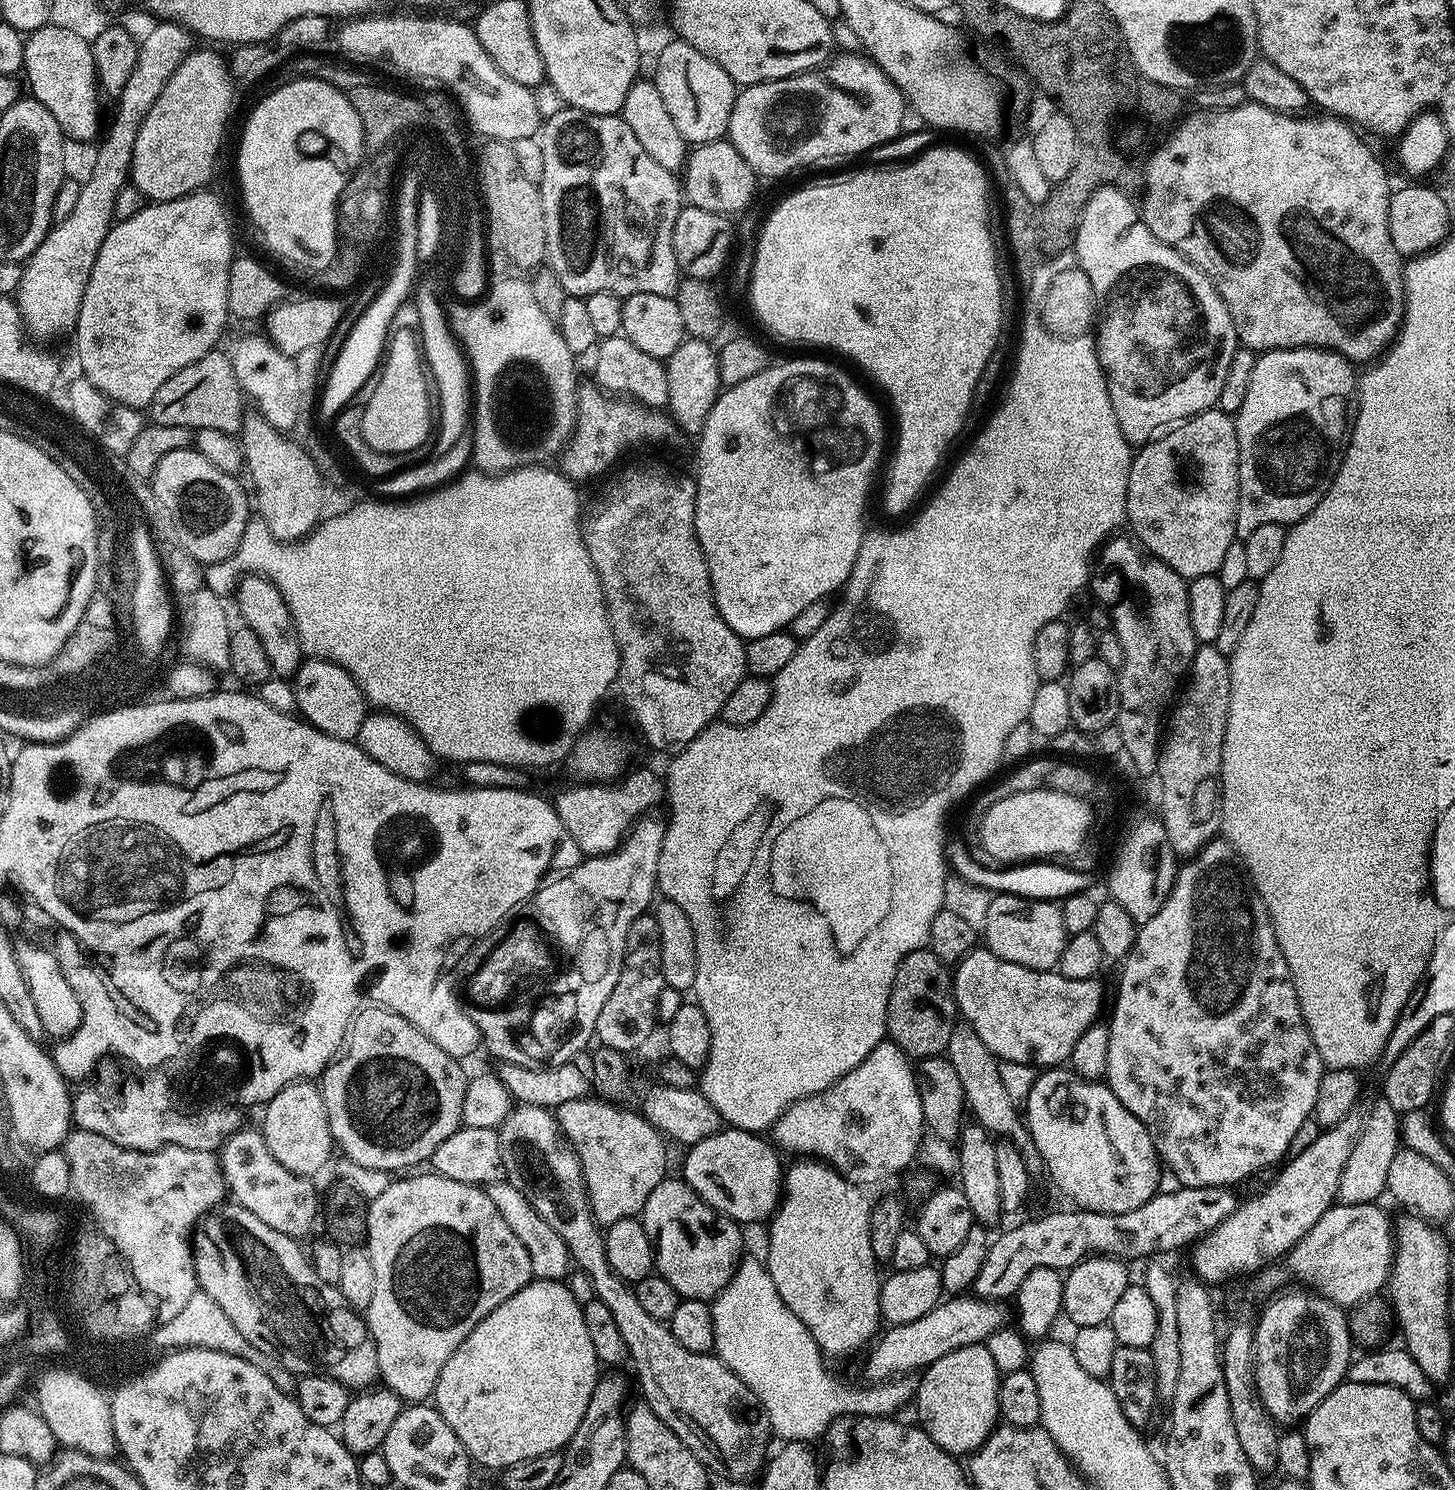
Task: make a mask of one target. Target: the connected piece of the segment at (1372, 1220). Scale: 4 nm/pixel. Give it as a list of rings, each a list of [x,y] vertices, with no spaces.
[[[1337,1202],[1310,1226],[1310,1230],[1291,1248],[1286,1257],[1288,1268],[1317,1296],[1324,1296],[1330,1302],[1340,1305],[1345,1310],[1377,1295],[1387,1285],[1392,1272],[1392,1253],[1394,1251],[1394,1220],[1380,1209],[1379,1203],[1346,1204]]]

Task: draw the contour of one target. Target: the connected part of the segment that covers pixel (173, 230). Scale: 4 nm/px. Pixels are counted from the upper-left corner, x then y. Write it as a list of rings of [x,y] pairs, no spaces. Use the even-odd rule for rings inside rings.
[[[208,191],[191,192],[189,196],[183,196],[177,200],[152,202],[141,208],[138,214],[134,214],[134,218],[115,221],[98,250],[98,258],[94,262],[94,270],[88,279],[82,306],[79,309],[74,339],[76,339],[76,356],[80,359],[81,370],[84,371],[81,372],[83,379],[98,386],[98,390],[102,390],[102,394],[106,394],[114,402],[122,402],[131,408],[147,409],[151,405],[154,394],[158,394],[162,382],[166,382],[166,378],[174,378],[178,370],[190,366],[190,362],[198,362],[198,358],[202,358],[219,345],[216,343],[224,332],[224,323],[230,320],[228,279],[234,251],[232,252],[232,228],[228,225],[228,216],[224,213],[219,198]]]

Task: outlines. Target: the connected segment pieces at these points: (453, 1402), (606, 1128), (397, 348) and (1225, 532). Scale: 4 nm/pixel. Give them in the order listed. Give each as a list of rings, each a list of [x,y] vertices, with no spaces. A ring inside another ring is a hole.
[[[535,1278],[529,1280],[526,1286],[522,1286],[522,1290],[518,1290],[518,1294],[506,1298],[506,1302],[502,1302],[502,1306],[490,1310],[490,1314],[486,1314],[486,1318],[482,1318],[482,1322],[478,1322],[478,1326],[474,1326],[474,1330],[470,1330],[470,1334],[464,1339],[462,1346],[458,1346],[458,1350],[454,1350],[454,1354],[450,1354],[450,1362],[446,1362],[446,1366],[442,1366],[442,1374],[438,1378],[434,1393],[434,1407],[449,1423],[454,1434],[461,1439],[462,1446],[477,1465],[480,1463],[485,1464],[488,1468],[503,1470],[506,1466],[514,1466],[514,1462],[522,1462],[526,1458],[538,1458],[538,1454],[561,1451],[572,1441],[574,1430],[578,1430],[578,1422],[582,1422],[582,1414],[586,1414],[586,1406],[590,1406],[594,1386],[602,1375],[602,1365],[596,1359],[590,1337],[586,1335],[586,1318],[581,1301],[579,1299],[576,1301],[575,1294],[566,1285],[567,1283],[558,1280]]]
[[[607,1099],[567,1100],[554,1109],[556,1123],[580,1160],[592,1217],[601,1226],[639,1217],[650,1190],[669,1175],[665,1137],[639,1111],[619,1108]]]
[[[400,332],[392,345],[392,356],[382,358],[381,378],[370,402],[363,406],[362,437],[379,452],[409,452],[425,447],[434,432],[434,409],[426,386],[425,357],[420,341],[414,344],[408,332]],[[428,440],[428,441],[427,441]]]
[[[1219,410],[1200,412],[1143,445],[1132,457],[1126,494],[1126,520],[1129,525],[1132,523],[1136,531],[1135,539],[1144,551],[1170,566],[1170,570],[1187,581],[1199,576],[1217,575],[1226,549],[1237,539],[1239,465],[1236,421],[1229,413]]]

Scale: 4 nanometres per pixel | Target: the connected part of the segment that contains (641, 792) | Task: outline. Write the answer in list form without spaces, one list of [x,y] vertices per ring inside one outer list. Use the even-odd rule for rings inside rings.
[[[648,768],[625,771],[615,782],[572,782],[554,799],[554,807],[562,826],[578,842],[585,857],[605,856],[624,843],[632,825],[642,816],[649,815],[666,800],[666,784],[656,772]]]

